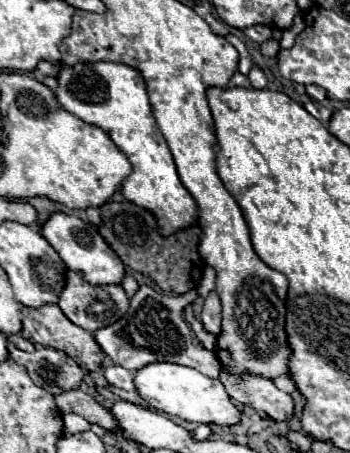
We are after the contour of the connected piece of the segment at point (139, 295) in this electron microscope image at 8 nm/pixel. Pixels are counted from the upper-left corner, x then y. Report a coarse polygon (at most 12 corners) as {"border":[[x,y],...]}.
{"border":[[142,284],[130,314],[94,332],[100,350],[128,370],[150,362],[218,378],[182,318],[198,296]]}

